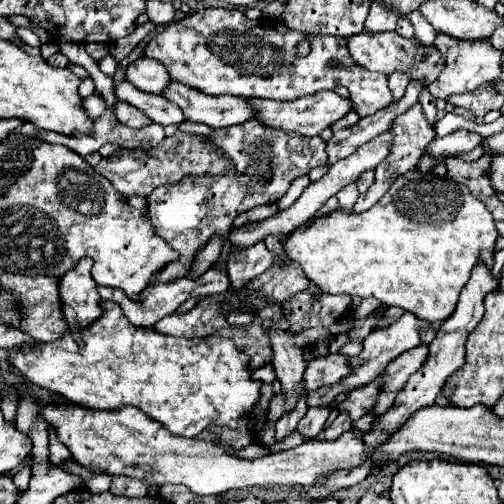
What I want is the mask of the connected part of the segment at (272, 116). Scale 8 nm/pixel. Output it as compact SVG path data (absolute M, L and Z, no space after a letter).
M334 90L308 94L308 96L302 96L302 98L296 98L296 100L288 100L288 102L256 98L256 100L252 100L252 104L258 108L256 120L260 124L266 124L268 128L282 128L284 132L296 132L296 134L302 134L302 136L320 134L322 130L330 128L334 122L338 122L340 118L344 118L352 110L352 102L348 98L338 96Z

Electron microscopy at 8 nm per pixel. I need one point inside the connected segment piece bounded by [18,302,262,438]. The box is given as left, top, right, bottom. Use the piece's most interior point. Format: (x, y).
(189, 383)

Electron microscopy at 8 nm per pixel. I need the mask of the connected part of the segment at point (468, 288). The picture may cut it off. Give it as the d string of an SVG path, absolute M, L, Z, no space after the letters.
M478 264L472 272L472 278L468 280L468 284L462 288L460 292L460 300L458 300L458 306L454 310L454 314L442 324L442 328L438 330L438 336L436 340L430 344L430 352L428 352L428 358L426 362L422 364L422 368L418 372L414 372L410 376L410 380L406 382L406 386L402 388L402 392L398 392L398 396L394 398L394 404L372 424L372 430L364 434L364 444L368 448L378 448L388 436L392 436L394 432L398 432L402 428L402 424L414 414L418 412L420 408L426 408L426 406L432 406L434 404L434 398L442 392L442 384L446 382L446 378L458 370L462 364L464 364L464 354L466 354L466 336L472 332L472 328L482 320L482 312L484 312L484 296L494 290L498 284L492 276L492 272L484 266L484 264Z

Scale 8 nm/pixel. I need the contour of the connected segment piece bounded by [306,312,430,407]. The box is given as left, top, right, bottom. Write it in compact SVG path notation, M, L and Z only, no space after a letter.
M408 312L402 314L402 318L398 322L394 322L392 326L388 326L386 330L374 330L368 334L368 338L364 340L364 348L358 356L350 358L350 366L352 366L352 372L342 378L338 384L332 384L332 386L324 386L318 388L318 392L310 392L306 402L308 402L309 407L320 407L320 406L329 406L332 404L332 401L342 394L342 392L352 392L372 380L376 380L380 376L380 372L386 368L386 364L390 360L394 360L396 356L400 356L400 352L406 352L410 348L416 348L420 344L420 336L418 336L418 328L422 326L428 326L430 322L424 322L424 320L418 320L416 316L410 316Z

